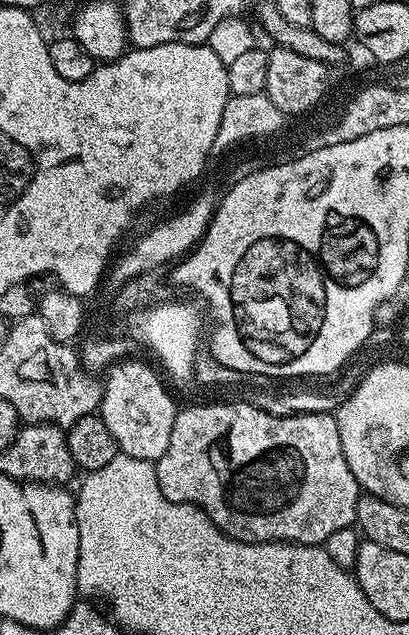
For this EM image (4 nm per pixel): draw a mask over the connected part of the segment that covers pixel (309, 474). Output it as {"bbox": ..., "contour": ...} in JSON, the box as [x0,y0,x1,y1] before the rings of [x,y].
{"bbox":[154,399,362,546],"contour":[[[220,399],[212,404],[216,405],[192,405],[177,412],[170,447],[154,462],[158,487],[166,499],[198,506],[226,536],[251,545],[288,541],[323,546],[334,531],[355,526],[362,490],[342,455],[342,439],[338,439],[338,423],[332,413],[279,417],[246,402],[232,405]]]}

